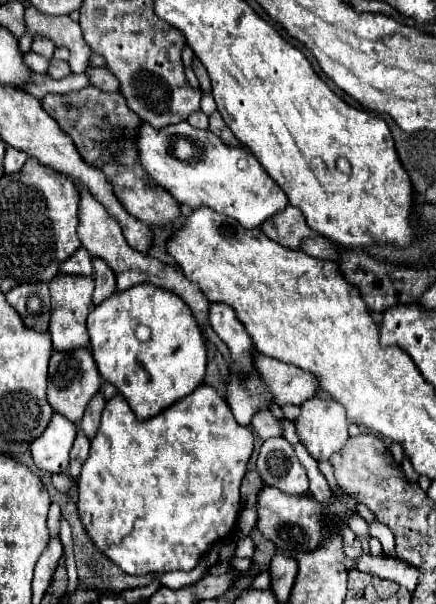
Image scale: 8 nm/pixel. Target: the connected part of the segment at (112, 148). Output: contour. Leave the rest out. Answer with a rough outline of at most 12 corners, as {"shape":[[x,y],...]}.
{"shape":[[88,85],[42,105],[146,225],[180,207],[138,165],[142,119]]}

